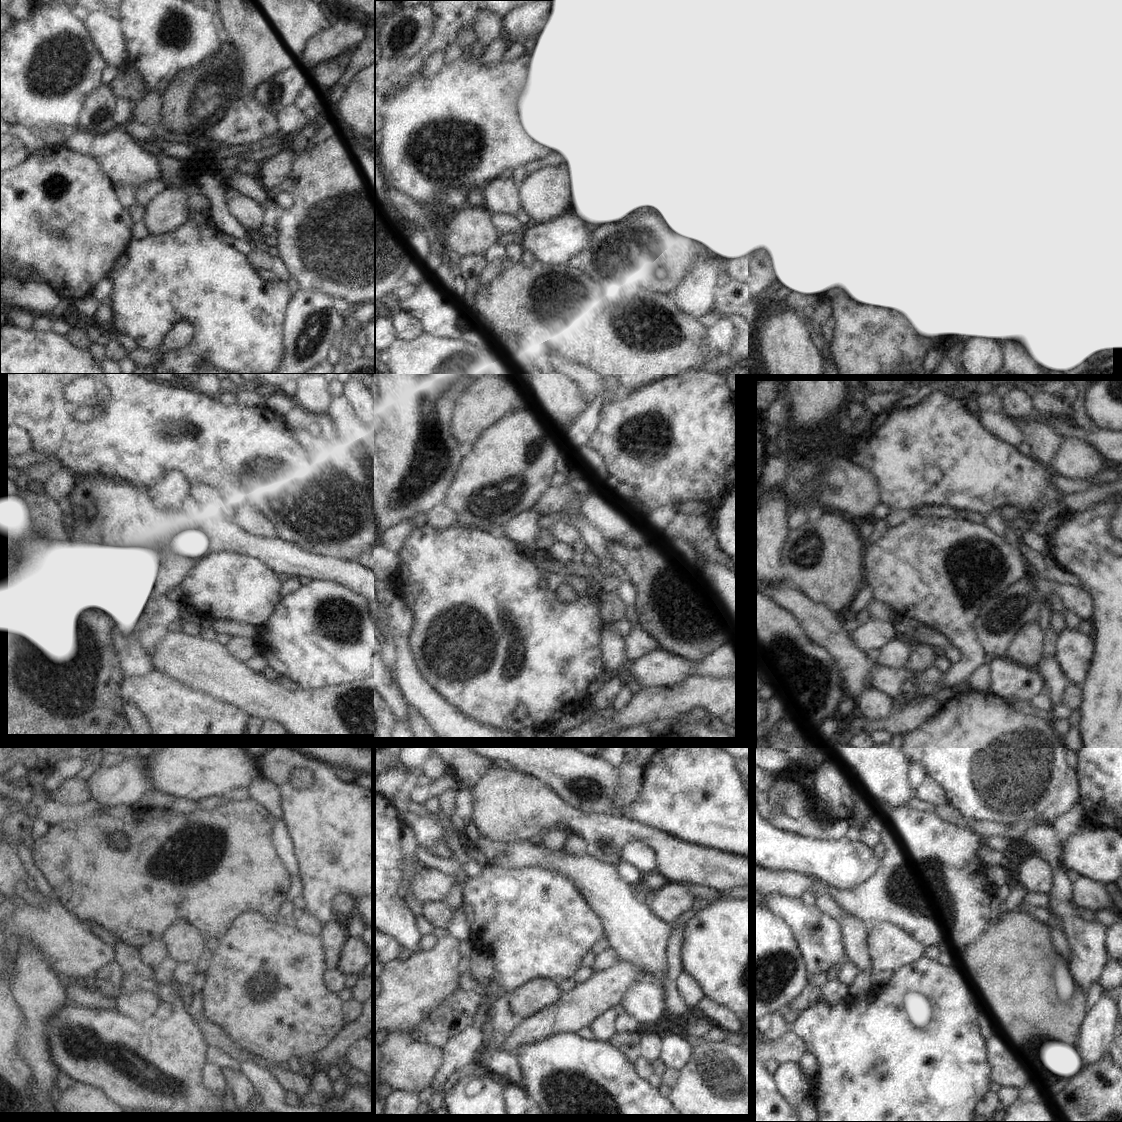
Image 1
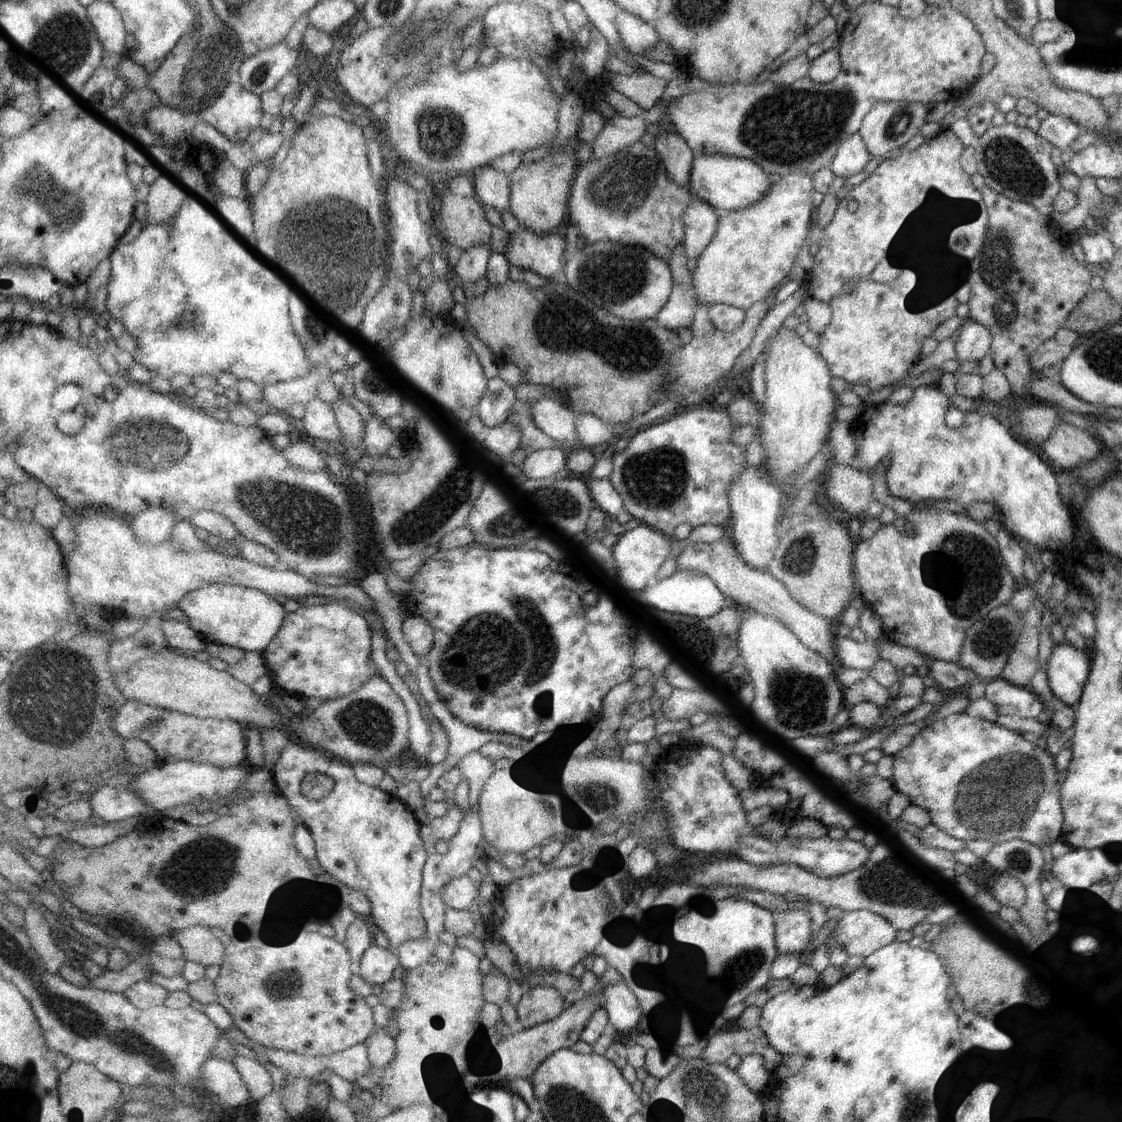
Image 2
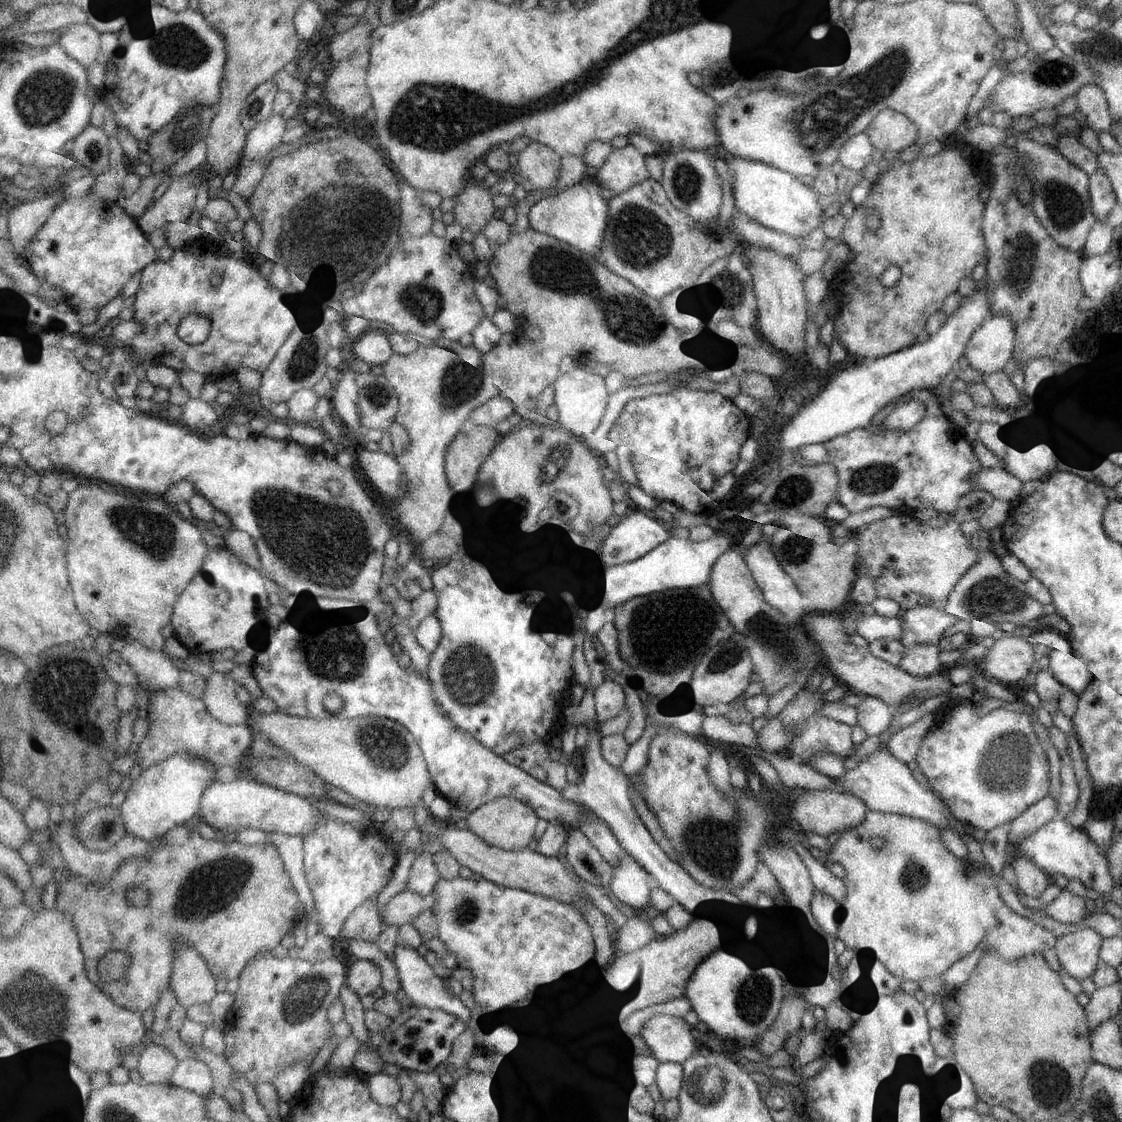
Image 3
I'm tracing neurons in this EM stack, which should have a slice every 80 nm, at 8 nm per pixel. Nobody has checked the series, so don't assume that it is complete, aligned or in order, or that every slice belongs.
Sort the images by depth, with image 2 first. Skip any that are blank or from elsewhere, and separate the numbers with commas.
2, 1, 3

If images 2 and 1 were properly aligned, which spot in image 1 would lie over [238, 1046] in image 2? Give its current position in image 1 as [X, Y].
[222, 1051]

